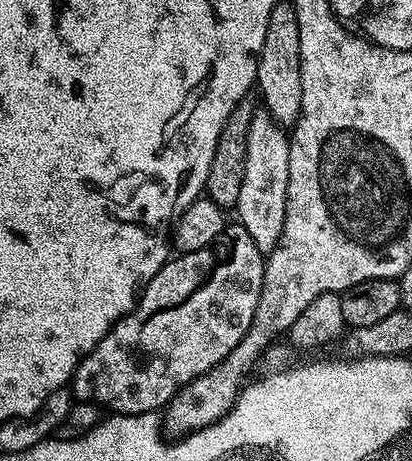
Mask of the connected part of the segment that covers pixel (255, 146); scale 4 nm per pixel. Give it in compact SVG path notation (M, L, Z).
M256 116L248 130L248 160L244 164L244 185L240 188L240 200L236 207L237 221L252 236L256 248L269 252L278 245L288 192L288 160L291 139L287 133L268 116Z

